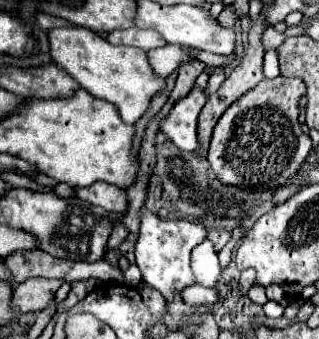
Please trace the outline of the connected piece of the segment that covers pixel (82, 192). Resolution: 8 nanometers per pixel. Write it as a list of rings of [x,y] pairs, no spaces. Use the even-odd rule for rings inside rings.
[[[97,181],[91,187],[77,187],[75,195],[91,205],[99,205],[107,211],[125,213],[127,211],[127,193],[105,181]]]

